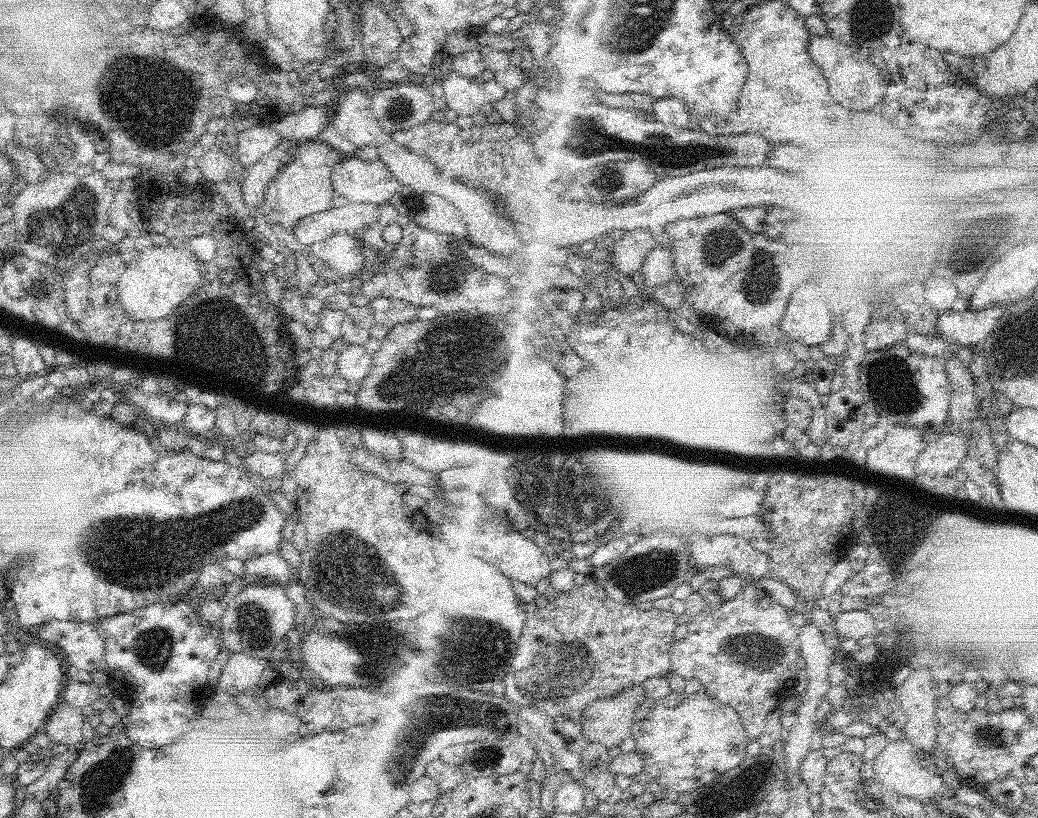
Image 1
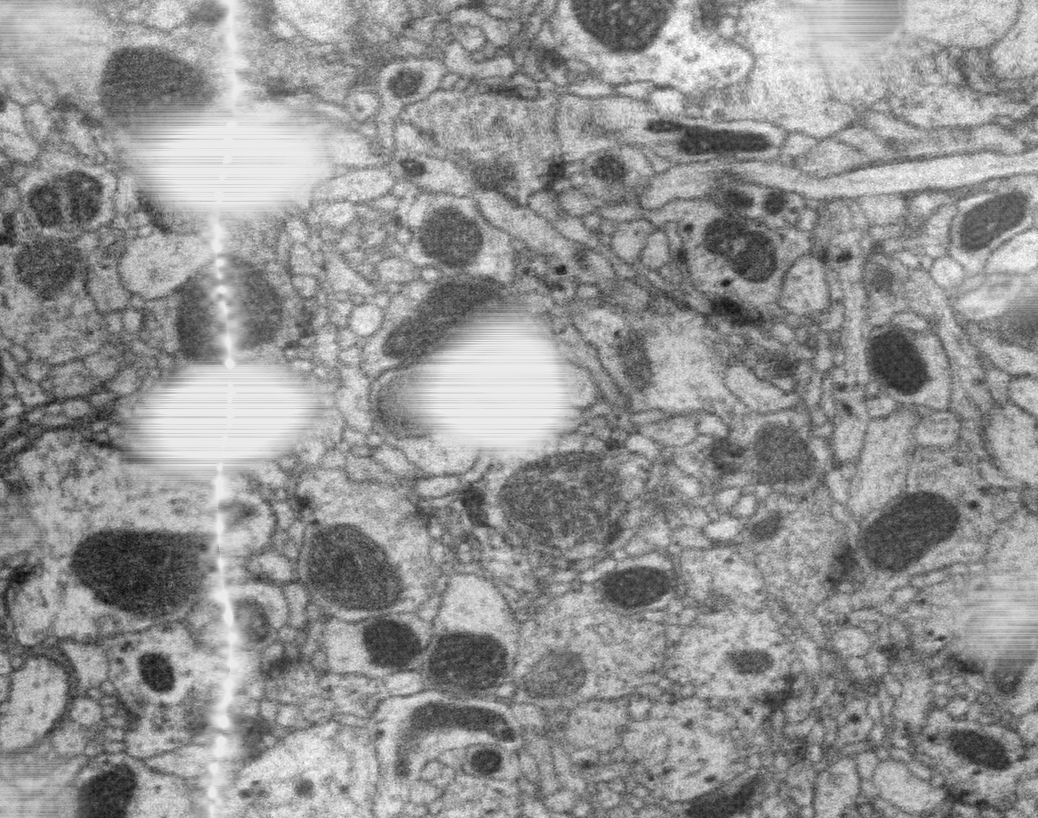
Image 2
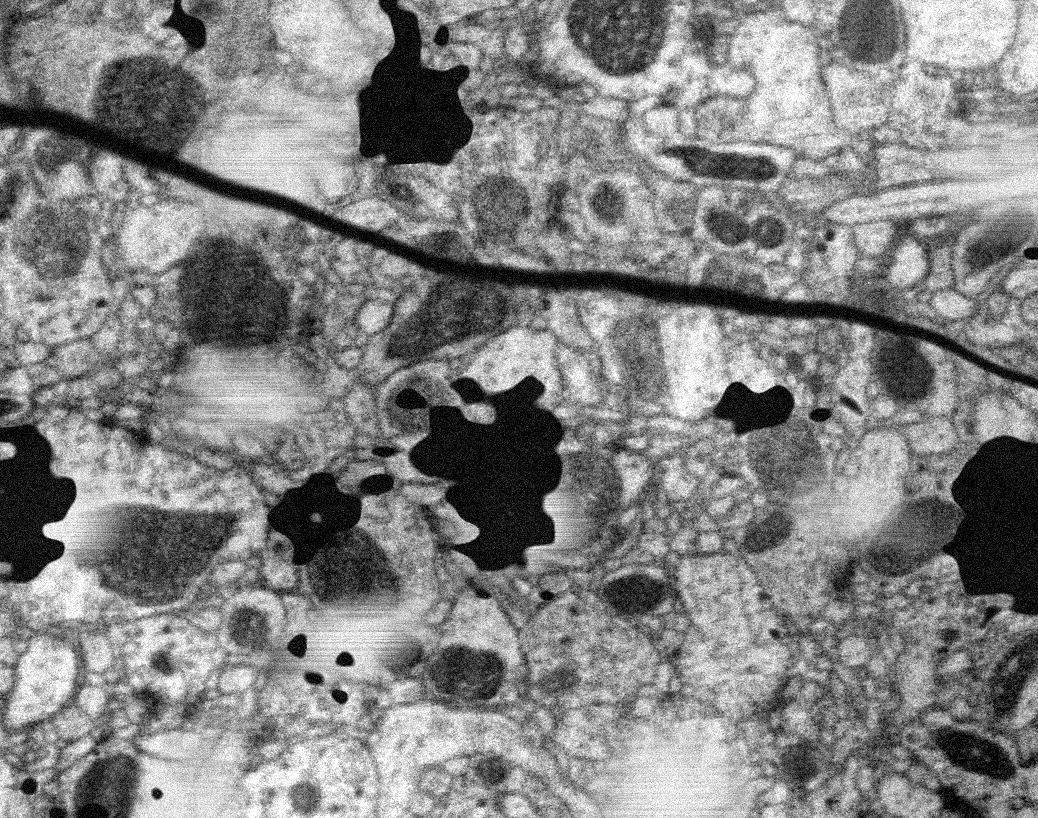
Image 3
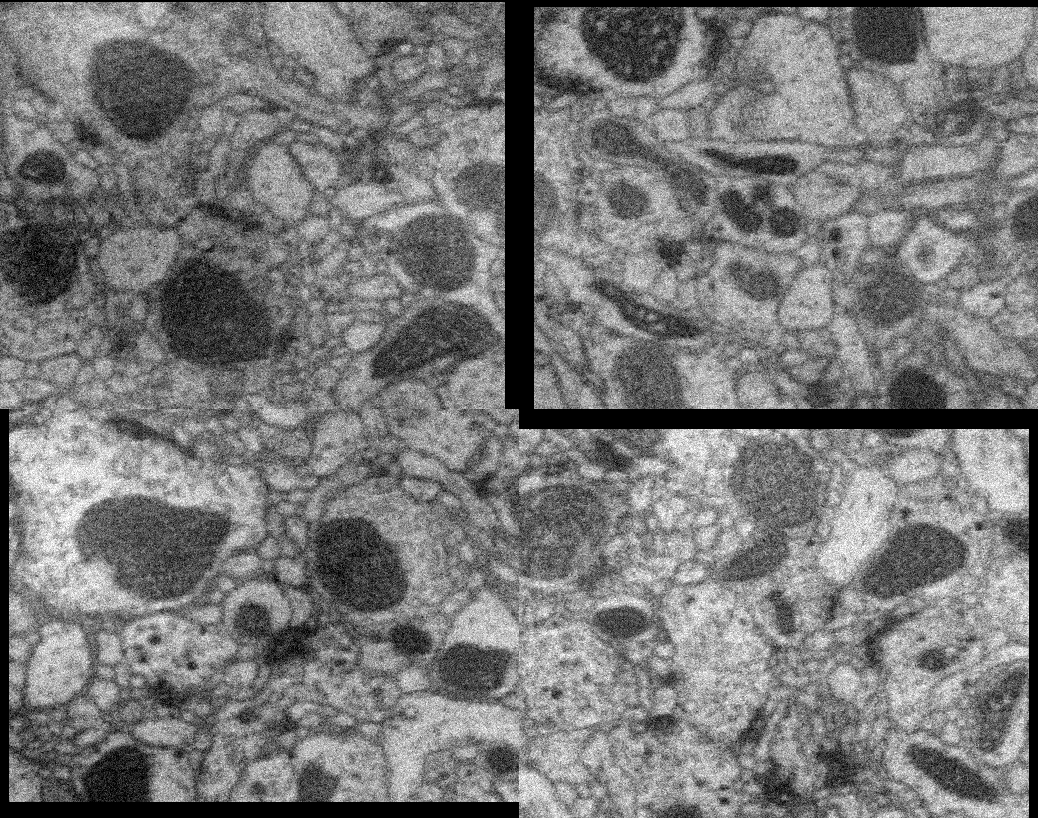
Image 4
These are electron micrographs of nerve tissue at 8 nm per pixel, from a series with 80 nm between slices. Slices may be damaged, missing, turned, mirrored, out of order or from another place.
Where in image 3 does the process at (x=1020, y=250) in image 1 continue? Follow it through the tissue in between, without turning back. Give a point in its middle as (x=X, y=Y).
(x=1037, y=274)

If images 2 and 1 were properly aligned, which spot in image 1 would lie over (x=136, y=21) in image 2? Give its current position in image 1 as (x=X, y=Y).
(x=133, y=24)

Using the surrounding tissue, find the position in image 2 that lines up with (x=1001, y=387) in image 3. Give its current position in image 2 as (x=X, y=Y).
(x=998, y=388)

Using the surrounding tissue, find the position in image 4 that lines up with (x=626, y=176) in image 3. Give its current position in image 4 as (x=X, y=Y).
(x=644, y=170)

